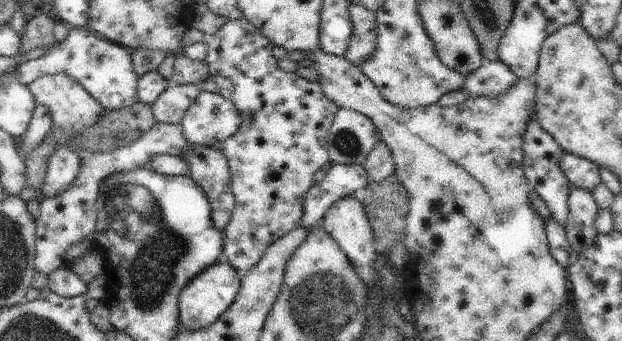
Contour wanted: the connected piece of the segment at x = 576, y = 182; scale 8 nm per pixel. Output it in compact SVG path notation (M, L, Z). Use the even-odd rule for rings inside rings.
M567 152L563 153L559 163L573 189L584 189L592 193L597 185L601 185L600 167L596 163Z

